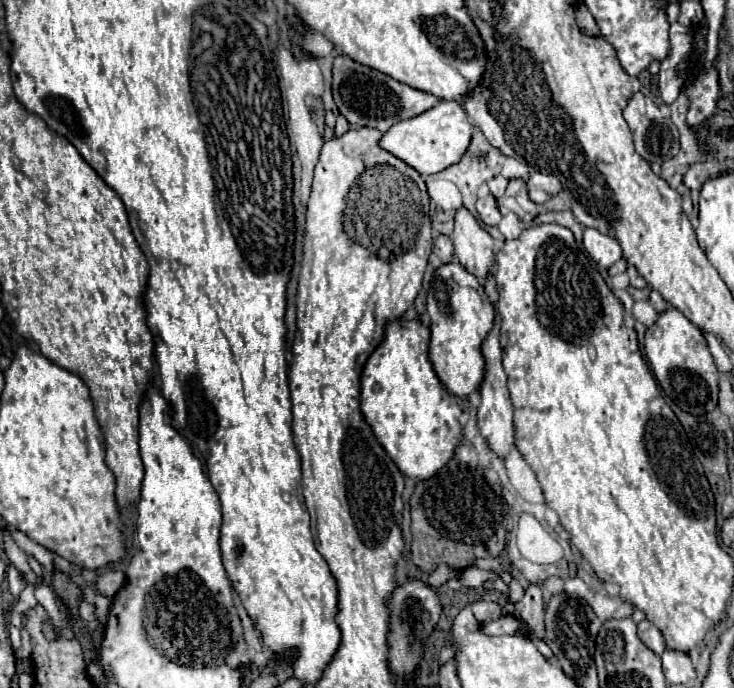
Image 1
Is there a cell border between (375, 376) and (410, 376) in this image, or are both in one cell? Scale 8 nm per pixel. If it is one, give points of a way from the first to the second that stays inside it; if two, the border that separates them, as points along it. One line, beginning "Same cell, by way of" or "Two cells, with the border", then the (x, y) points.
Same cell, by way of (391, 360), (405, 356)

